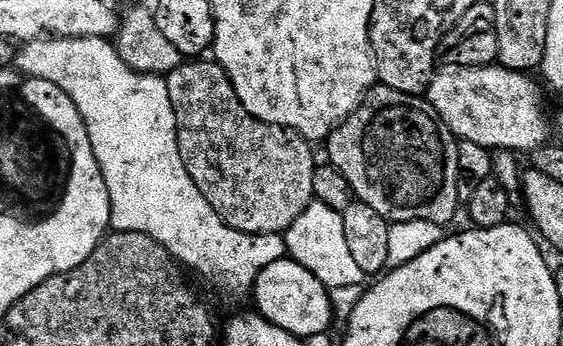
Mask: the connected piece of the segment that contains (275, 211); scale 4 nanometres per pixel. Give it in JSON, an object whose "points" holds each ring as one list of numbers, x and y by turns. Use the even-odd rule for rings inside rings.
{"points":[[206,58,197,62,183,62,176,70,166,73,164,79,168,86,168,98,172,98,172,110,176,114,180,158,200,194,208,198,212,210,216,210,216,214,220,214,228,226,256,238,270,236,273,232,285,234,304,214,306,207,315,203,312,178,316,161,310,149,313,148,311,141,303,140,285,128,260,122,248,114,228,74,217,62]]}

